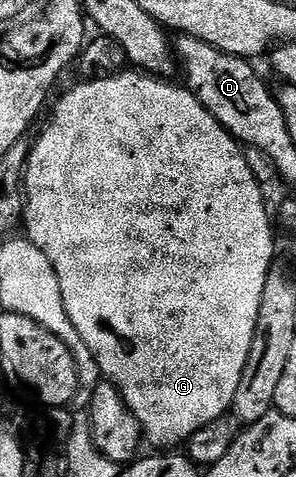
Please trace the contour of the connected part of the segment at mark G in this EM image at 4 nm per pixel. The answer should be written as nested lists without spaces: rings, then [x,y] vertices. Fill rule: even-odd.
[[[123,70],[113,74],[107,74],[101,78],[90,78],[86,84],[78,84],[71,92],[66,92],[62,96],[62,101],[54,108],[54,113],[50,116],[50,121],[46,124],[46,129],[38,136],[38,141],[33,141],[30,158],[26,162],[26,171],[24,173],[24,229],[25,235],[30,241],[35,244],[38,249],[44,254],[44,258],[48,258],[48,262],[52,262],[52,270],[56,270],[56,278],[60,282],[60,294],[64,298],[64,310],[68,310],[68,318],[72,322],[72,326],[76,326],[76,334],[80,334],[80,338],[88,346],[88,350],[96,358],[98,368],[101,370],[103,377],[109,383],[117,386],[119,394],[124,398],[124,402],[132,410],[132,414],[136,414],[136,418],[142,423],[142,435],[147,441],[150,440],[155,444],[155,449],[158,450],[174,450],[177,446],[185,445],[186,441],[192,438],[192,434],[196,434],[196,430],[204,430],[204,426],[208,426],[208,422],[216,422],[221,416],[227,415],[234,407],[234,399],[236,398],[236,390],[242,381],[244,374],[244,366],[248,362],[248,354],[252,350],[252,342],[256,334],[256,322],[260,314],[260,306],[262,305],[262,295],[264,294],[264,286],[268,274],[272,270],[270,264],[274,260],[274,228],[270,225],[270,216],[266,213],[266,204],[262,201],[263,185],[259,184],[253,176],[252,169],[249,168],[248,162],[245,160],[243,153],[243,145],[231,136],[228,130],[224,130],[224,126],[220,126],[220,122],[216,122],[213,114],[198,100],[197,96],[185,86],[170,84],[169,79],[159,78],[157,76],[148,76],[145,72],[137,70]]]

